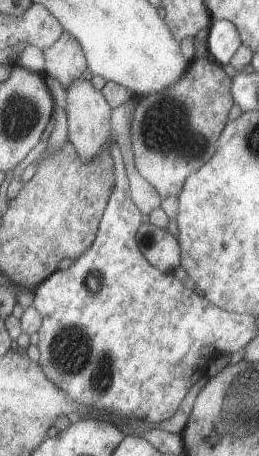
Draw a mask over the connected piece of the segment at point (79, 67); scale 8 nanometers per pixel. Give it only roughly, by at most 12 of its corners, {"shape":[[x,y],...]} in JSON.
{"shape":[[64,31],[43,52],[44,72],[64,90],[87,71],[85,52]]}

